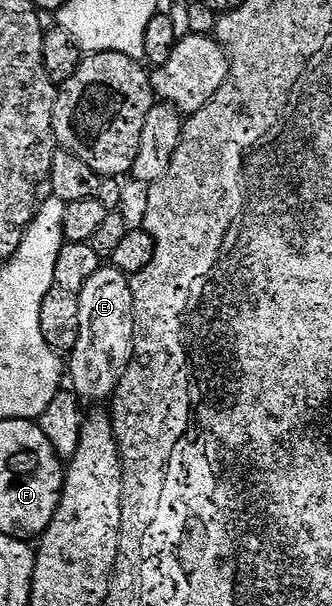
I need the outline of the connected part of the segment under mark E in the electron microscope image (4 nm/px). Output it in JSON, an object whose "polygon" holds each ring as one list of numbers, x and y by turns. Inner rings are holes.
{"polygon":[[100,266,81,290,77,346,69,354,69,384,80,401,110,401,134,349,135,299,130,279,121,270]]}

